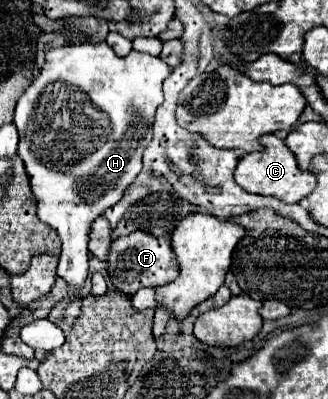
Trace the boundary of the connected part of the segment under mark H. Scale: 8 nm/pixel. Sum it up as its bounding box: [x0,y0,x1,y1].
[18,43,172,327]

